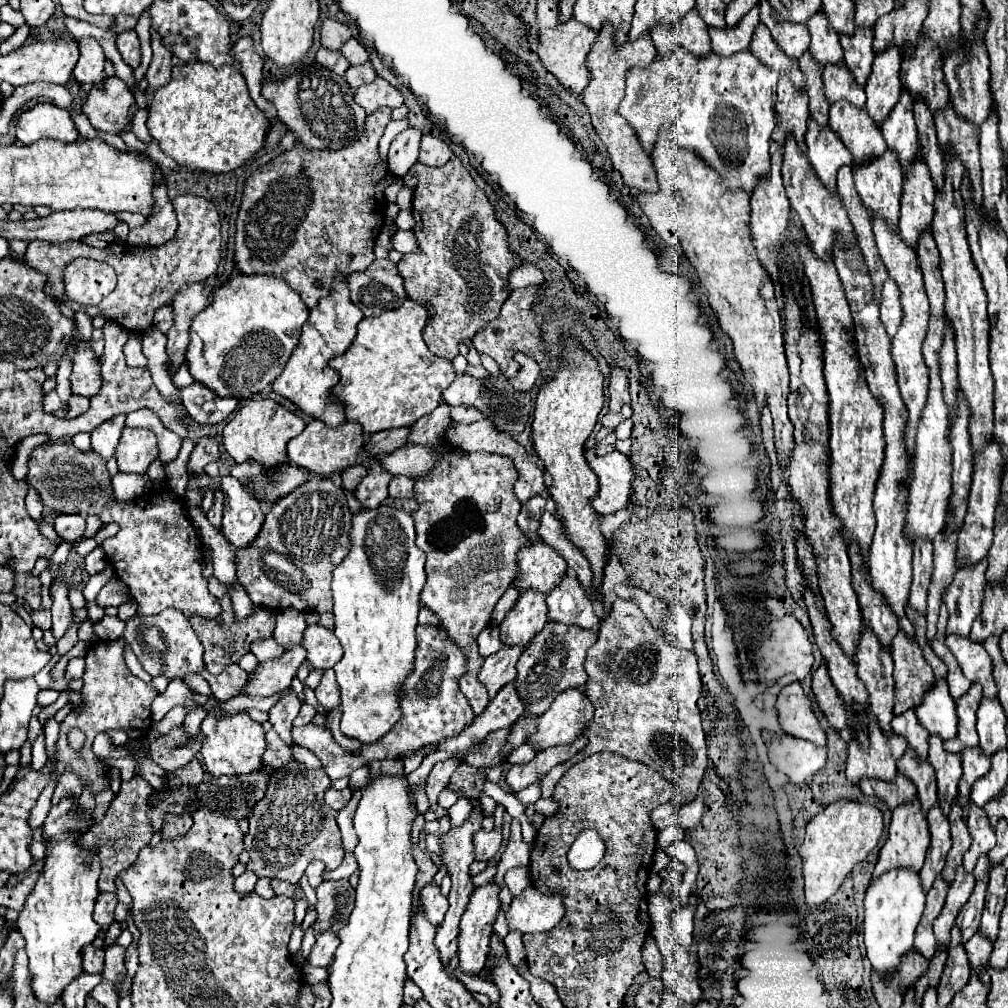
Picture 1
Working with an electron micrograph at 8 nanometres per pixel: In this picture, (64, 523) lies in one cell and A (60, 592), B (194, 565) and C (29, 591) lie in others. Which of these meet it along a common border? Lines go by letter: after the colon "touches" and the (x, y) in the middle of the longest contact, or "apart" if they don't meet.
A: apart
B: touches (71, 513)
C: apart

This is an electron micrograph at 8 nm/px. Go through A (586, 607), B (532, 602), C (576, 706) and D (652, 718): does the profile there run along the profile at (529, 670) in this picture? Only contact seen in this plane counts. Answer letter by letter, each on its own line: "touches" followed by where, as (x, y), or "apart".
A: touches (572, 624)
B: touches (536, 634)
C: touches (560, 693)
D: touches (585, 660)

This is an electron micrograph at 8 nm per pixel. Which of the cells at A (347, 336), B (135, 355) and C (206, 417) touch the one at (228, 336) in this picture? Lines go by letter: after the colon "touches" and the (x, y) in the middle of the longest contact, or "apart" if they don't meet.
A: touches (293, 348)
B: apart
C: touches (214, 392)

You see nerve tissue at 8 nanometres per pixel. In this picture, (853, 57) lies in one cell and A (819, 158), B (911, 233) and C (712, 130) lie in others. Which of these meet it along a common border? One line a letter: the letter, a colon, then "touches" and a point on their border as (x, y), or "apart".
A: apart
B: apart
C: apart

